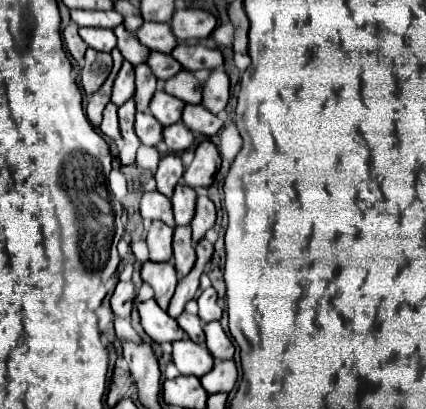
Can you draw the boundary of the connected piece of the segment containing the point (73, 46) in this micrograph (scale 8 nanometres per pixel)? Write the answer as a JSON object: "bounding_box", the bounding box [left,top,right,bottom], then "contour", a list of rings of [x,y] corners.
{"bounding_box":[64,23,88,61],"contour":[[[70,23],[66,29],[64,29],[64,43],[66,49],[68,49],[68,53],[76,59],[76,61],[80,61],[82,57],[84,57],[84,53],[86,53],[86,49],[88,49],[88,45],[82,41],[82,37],[78,35],[78,25],[74,25],[74,23]]]}

